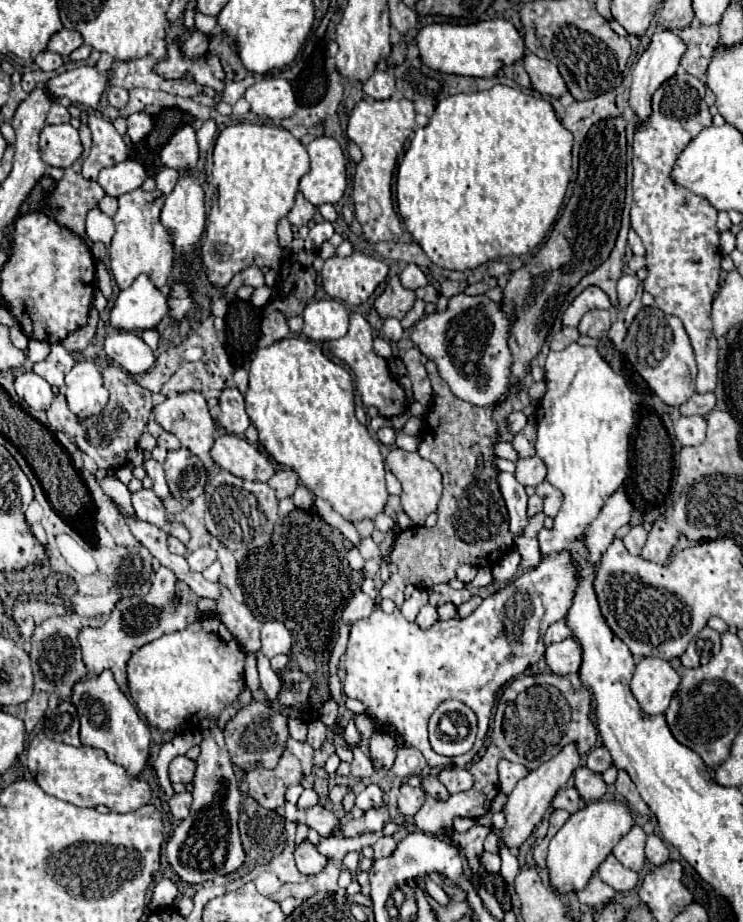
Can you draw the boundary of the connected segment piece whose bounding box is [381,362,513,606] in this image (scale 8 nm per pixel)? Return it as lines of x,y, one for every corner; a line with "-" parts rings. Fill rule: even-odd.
427,362
425,368
433,384
435,398
433,398
433,408
429,412
427,428
421,434
419,454
431,460
441,472
443,496
437,508
439,520
433,528
423,528
423,526
407,528
399,532
395,538
395,544
391,550
391,562
397,564
399,570
397,574
389,578
387,584
383,584
381,598
391,598
397,606
401,606
403,590
407,584
413,584
417,588
431,588
435,584
449,582
455,578
455,570
461,564
475,564
477,568
491,568
493,564
497,564
497,560
501,560
501,556
505,556
513,548
513,534
507,522
507,508
505,508
505,502
501,500
501,492
497,492
497,480
493,480
493,476
497,476
497,468
493,466
493,458
495,458
493,444
497,442
497,424
493,422
493,410
477,408
457,398
451,392
451,388
445,384
445,380
441,380
437,366
433,362

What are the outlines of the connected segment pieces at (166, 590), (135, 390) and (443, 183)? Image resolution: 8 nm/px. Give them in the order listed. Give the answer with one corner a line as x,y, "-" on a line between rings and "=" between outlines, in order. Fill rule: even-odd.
159,566
153,574
153,586
147,596
139,600
137,598
119,600
111,618
101,628
83,628
79,632
79,644
83,648
83,662
91,674
97,674
109,668
115,674
119,688
127,692
127,680
125,680
127,670
125,668
127,668
129,656
137,648
153,642
155,638
161,638
177,630
185,630
191,622
199,618
199,610
193,608
191,604
179,604
177,608
169,608
169,596
173,596
175,592
175,582
177,582
177,576
169,568
=
109,364
103,370
103,380
109,390
109,402
97,416
89,418
87,440
97,450
97,454
87,454
87,456
91,456
99,468
117,470
127,464
127,452
137,446
137,440
147,426
153,402
151,402
151,390
139,386
123,368
115,364
=
495,84
491,90
485,90
485,92
449,96
437,104
435,114
431,116
429,124
421,130
415,130
411,144
397,168
397,206
405,222
405,228
411,232
415,242
425,250
431,262
449,270
471,270
501,256
529,254
551,230
561,210
561,204
565,200
567,186
571,180
571,146
573,146
573,134
557,120
555,110
549,104
549,100
523,94
521,90
505,86
505,84

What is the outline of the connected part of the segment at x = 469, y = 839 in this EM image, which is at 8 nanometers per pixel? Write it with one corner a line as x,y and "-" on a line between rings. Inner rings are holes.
475,824
471,830
467,830
465,834
459,834
455,832
453,836
453,842
459,846
461,854
469,860
471,868
477,872
479,870
479,860
477,856
483,852
483,840
485,836
489,834
489,826
481,826
481,824

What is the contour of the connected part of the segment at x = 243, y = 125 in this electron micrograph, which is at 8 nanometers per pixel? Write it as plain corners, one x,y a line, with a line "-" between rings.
239,122
223,128
213,148
213,184
217,184
219,200
217,214
209,216
209,226
201,240
201,258
205,274
211,284
227,286
229,280
249,266
279,270
283,260
283,248
277,242
275,226
293,208
299,180
309,172
309,156
305,146
285,128
271,124

